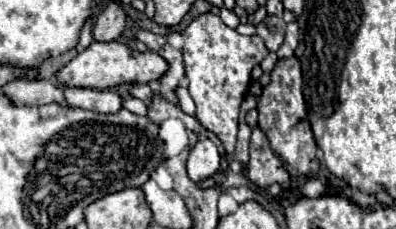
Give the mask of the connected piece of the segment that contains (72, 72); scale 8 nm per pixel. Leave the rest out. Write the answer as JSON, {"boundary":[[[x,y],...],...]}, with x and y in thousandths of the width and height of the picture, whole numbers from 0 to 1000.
{"boundary":[[[235,175],[210,227],[199,227],[174,279],[164,279],[139,323],[139,341],[144,341],[154,384],[189,376],[189,384],[265,393],[265,384],[290,384],[290,376],[316,367],[316,358],[386,358],[417,314],[422,314],[422,271],[381,218],[331,227],[331,210],[306,192],[306,183],[245,183],[245,175]]]}

